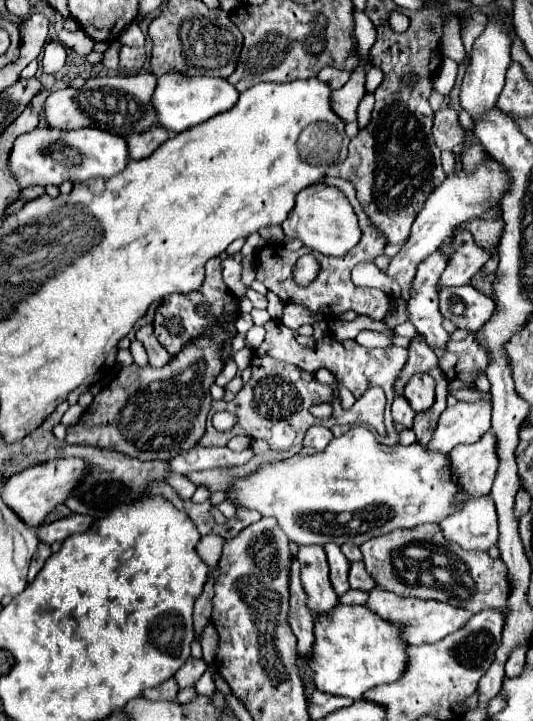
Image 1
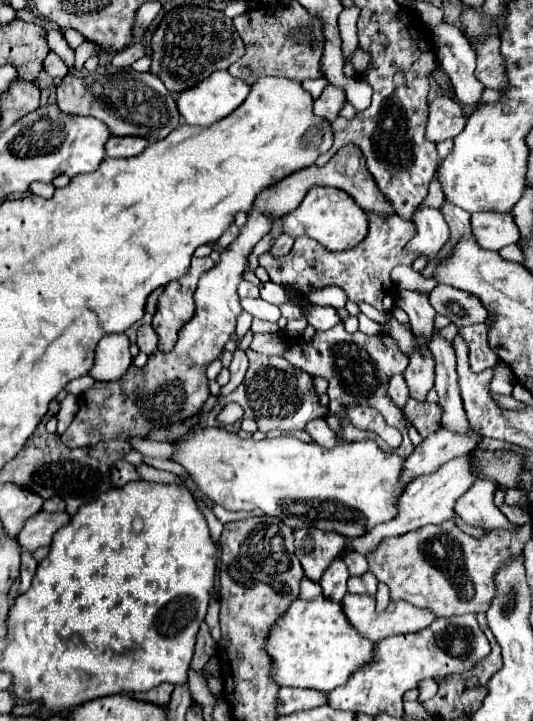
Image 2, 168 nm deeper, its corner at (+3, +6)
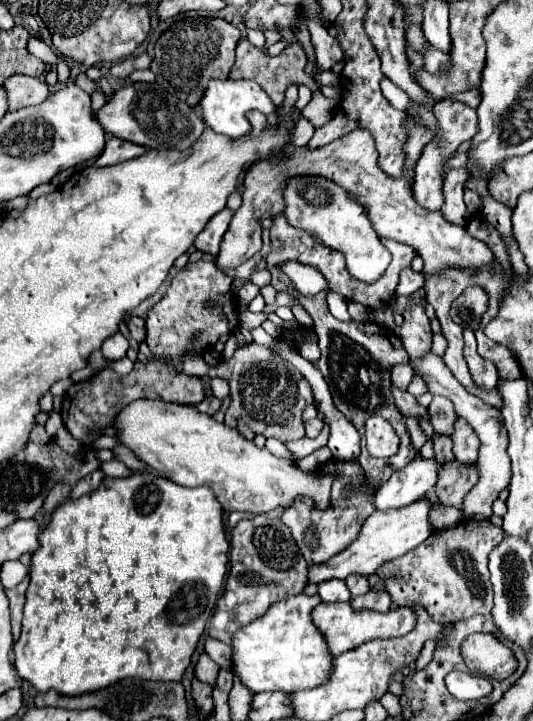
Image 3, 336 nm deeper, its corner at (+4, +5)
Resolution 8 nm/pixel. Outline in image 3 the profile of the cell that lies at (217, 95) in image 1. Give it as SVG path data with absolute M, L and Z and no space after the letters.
M214 79L212 83L208 83L208 91L204 93L204 99L200 99L198 103L200 111L202 111L202 121L206 127L210 127L212 131L216 133L222 133L222 135L228 135L232 139L236 137L242 137L250 131L250 123L244 119L246 111L250 109L256 109L260 113L264 113L268 117L270 123L274 123L274 111L276 107L272 105L270 97L250 79L238 79L238 81L232 81L232 79Z

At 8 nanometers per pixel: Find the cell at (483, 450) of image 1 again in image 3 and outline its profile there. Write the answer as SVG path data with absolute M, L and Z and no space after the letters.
M422 495L418 503L412 503L408 507L398 507L396 511L374 511L362 525L358 537L340 553L336 553L332 559L320 565L308 567L308 581L310 583L322 583L326 579L346 579L352 573L360 575L372 575L376 569L388 561L396 559L410 549L418 547L428 535L432 535L432 523L430 523L430 509L436 507L436 501L428 495Z

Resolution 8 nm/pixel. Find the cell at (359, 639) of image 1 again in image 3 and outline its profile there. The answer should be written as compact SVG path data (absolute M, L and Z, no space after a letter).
M296 595L274 603L266 615L240 627L234 635L232 663L240 681L254 693L284 691L296 693L324 685L332 675L332 655L322 631L312 623L312 611L320 605L318 595Z

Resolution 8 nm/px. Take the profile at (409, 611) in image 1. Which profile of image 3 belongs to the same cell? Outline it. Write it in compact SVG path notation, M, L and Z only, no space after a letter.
M320 603L314 609L312 619L314 619L316 627L324 633L330 653L332 655L342 655L344 651L356 649L362 643L372 641L372 639L388 639L388 637L406 635L416 625L416 611L412 611L410 607L398 607L398 609L390 609L386 613L354 611L350 603Z

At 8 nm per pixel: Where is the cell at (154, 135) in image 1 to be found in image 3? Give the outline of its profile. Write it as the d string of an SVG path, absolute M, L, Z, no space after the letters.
M110 137L106 141L106 147L104 147L102 155L94 163L100 165L100 167L106 167L106 165L116 165L116 163L124 163L124 161L136 159L136 157L140 157L144 153L146 153L146 147L140 147L136 143L128 143L128 141Z

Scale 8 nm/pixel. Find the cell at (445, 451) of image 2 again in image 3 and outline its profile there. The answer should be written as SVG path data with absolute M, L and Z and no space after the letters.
M416 457L408 467L394 471L392 477L380 485L374 495L376 509L390 509L390 507L404 507L414 503L426 493L432 493L438 481L438 459L422 459Z

